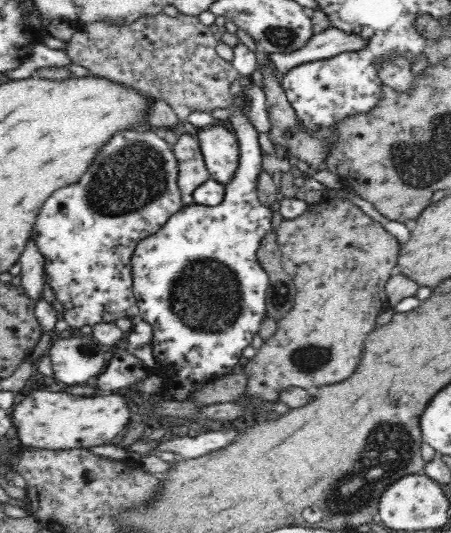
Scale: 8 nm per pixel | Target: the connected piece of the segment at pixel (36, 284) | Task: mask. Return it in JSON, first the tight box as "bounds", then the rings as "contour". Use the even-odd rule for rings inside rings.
{"bounds":[18,238,46,302],"contour":[[[31,238],[26,242],[18,260],[21,263],[22,283],[25,293],[35,302],[42,294],[46,280],[43,277],[45,257]]]}

